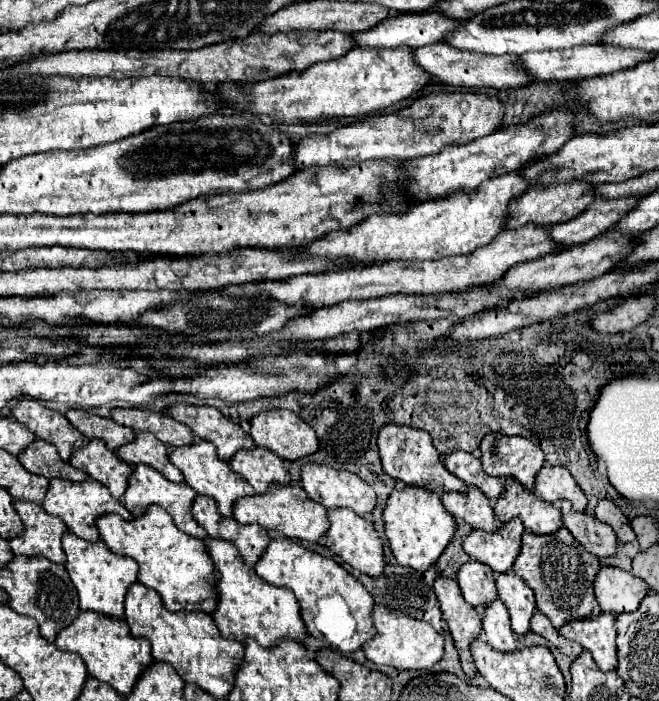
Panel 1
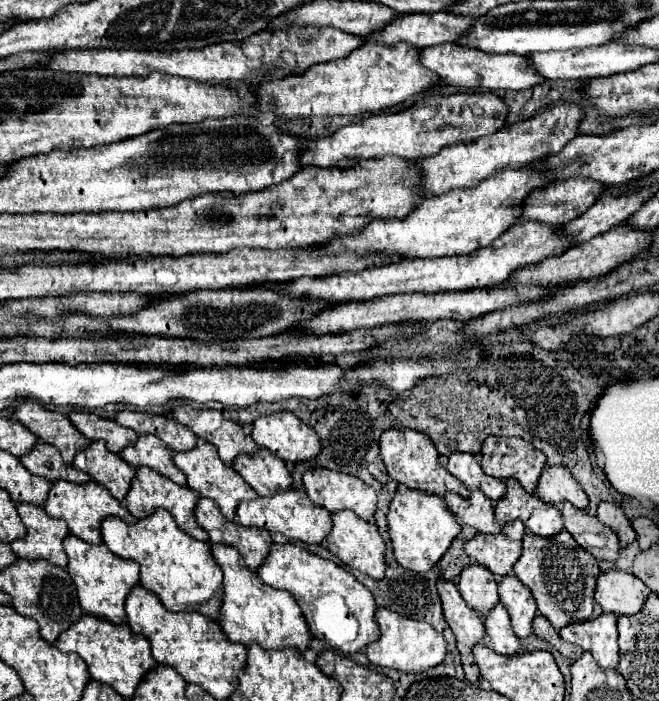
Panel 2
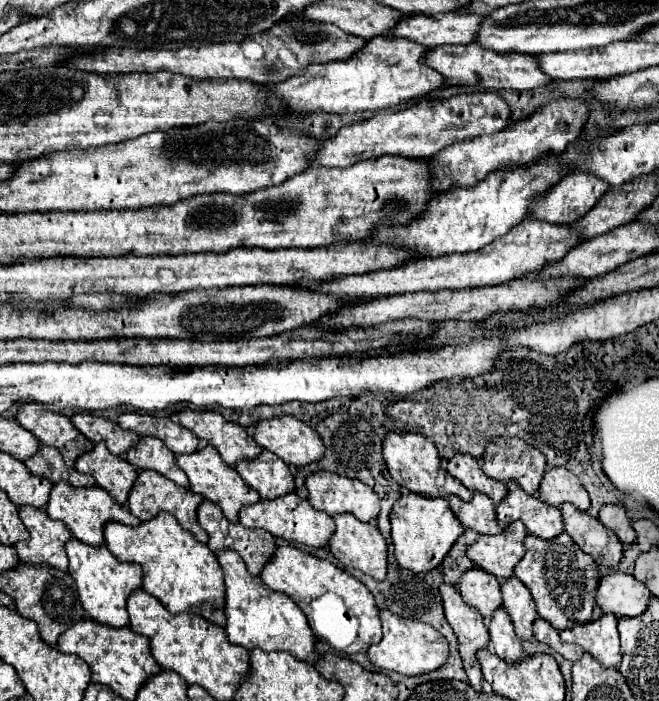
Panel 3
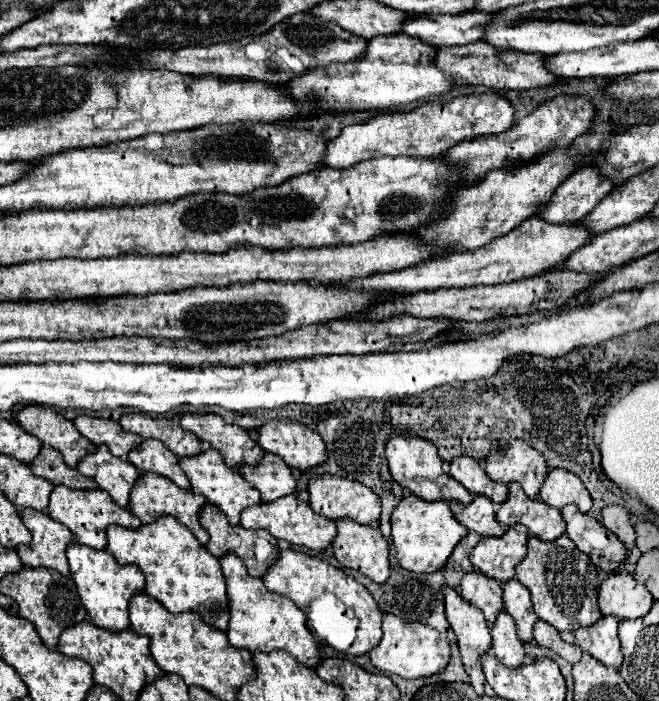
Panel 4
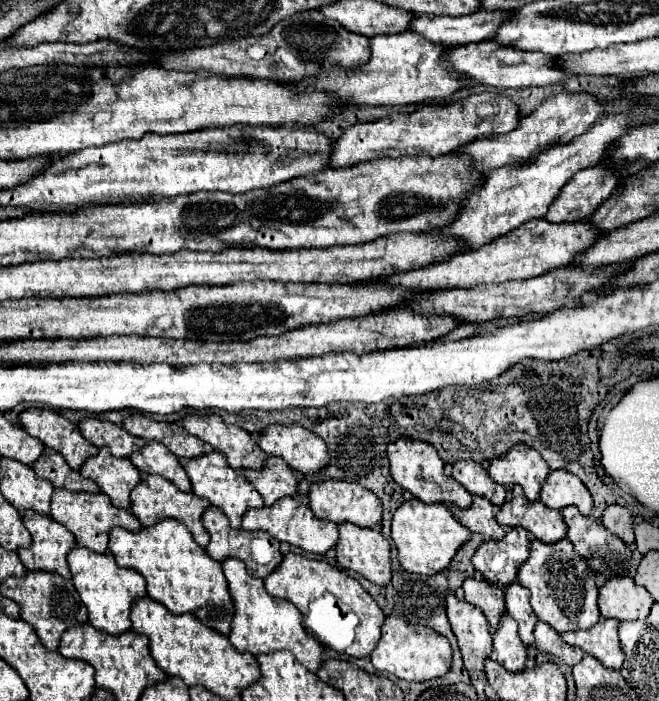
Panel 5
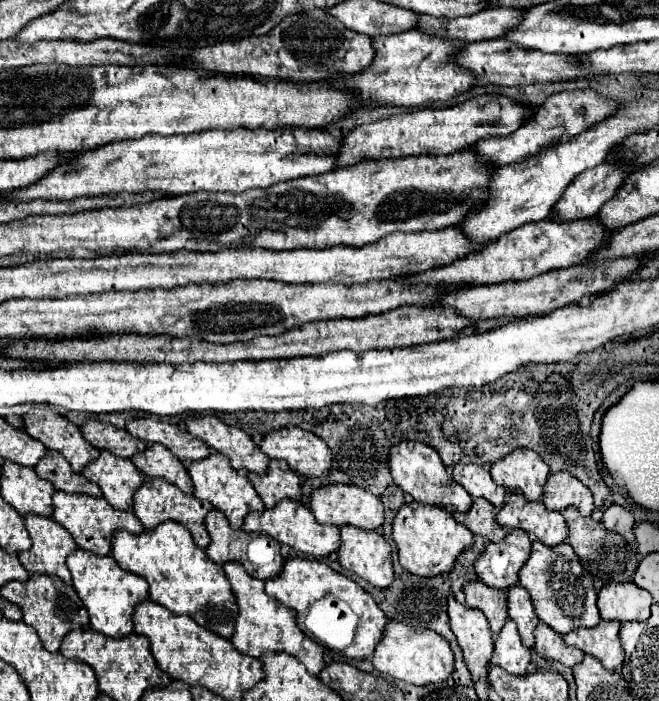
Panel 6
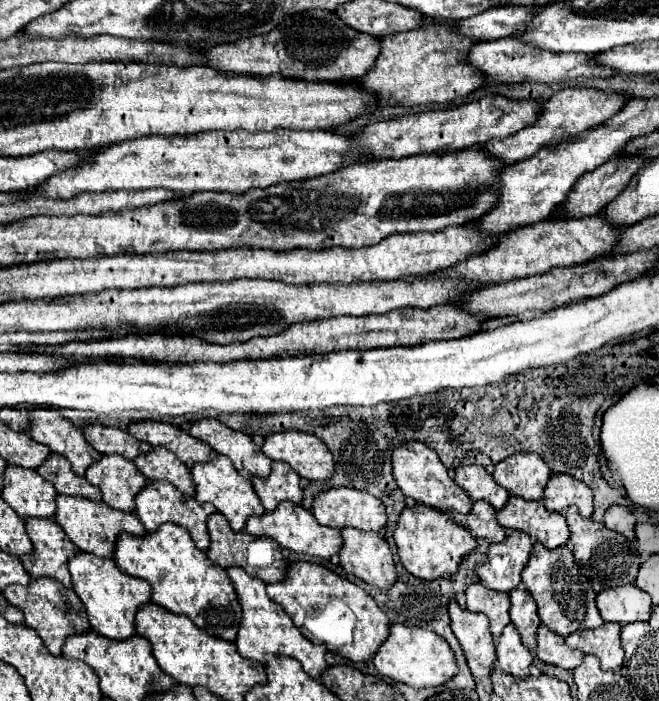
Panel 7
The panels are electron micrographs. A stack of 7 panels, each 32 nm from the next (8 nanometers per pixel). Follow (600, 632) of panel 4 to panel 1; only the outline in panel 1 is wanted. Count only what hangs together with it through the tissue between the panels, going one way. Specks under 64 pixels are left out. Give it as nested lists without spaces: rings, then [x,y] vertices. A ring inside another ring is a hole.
[[[600,612],[594,618],[570,620],[560,628],[560,634],[568,640],[576,640],[584,650],[592,652],[600,670],[616,668],[616,616],[610,612]]]

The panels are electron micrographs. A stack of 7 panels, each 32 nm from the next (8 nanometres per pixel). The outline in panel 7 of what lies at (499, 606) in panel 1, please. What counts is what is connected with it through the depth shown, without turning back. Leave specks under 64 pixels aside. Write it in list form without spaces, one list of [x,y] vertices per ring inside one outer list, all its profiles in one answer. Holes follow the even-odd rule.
[[[508,624],[504,628],[504,632],[500,634],[500,638],[496,640],[496,668],[518,676],[518,678],[526,678],[528,666],[532,664],[532,652],[528,648],[524,648],[520,634],[516,632],[514,624]]]

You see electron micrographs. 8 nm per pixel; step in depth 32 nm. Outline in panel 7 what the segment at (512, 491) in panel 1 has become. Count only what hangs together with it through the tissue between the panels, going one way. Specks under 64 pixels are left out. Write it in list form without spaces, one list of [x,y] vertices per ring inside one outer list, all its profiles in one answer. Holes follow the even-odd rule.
[[[510,496],[506,506],[498,510],[496,520],[504,528],[530,534],[546,548],[562,546],[570,536],[568,524],[562,514],[546,510],[542,502],[528,502],[520,496]]]

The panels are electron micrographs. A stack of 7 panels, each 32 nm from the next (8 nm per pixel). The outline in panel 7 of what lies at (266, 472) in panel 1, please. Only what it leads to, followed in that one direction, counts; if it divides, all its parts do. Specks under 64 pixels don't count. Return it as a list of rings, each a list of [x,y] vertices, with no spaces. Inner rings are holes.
[[[274,462],[270,476],[266,476],[266,478],[252,476],[250,482],[254,484],[256,494],[260,496],[262,504],[268,512],[274,510],[284,500],[290,500],[294,504],[300,504],[300,500],[302,500],[300,476],[284,462]]]

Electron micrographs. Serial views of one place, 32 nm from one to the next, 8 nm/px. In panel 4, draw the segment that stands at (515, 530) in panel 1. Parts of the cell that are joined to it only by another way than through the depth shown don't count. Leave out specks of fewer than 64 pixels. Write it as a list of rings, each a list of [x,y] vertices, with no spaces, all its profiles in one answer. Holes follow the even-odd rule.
[[[522,524],[510,526],[504,536],[482,538],[470,552],[470,562],[476,570],[490,578],[508,582],[514,578],[514,568],[526,556],[528,530]]]

